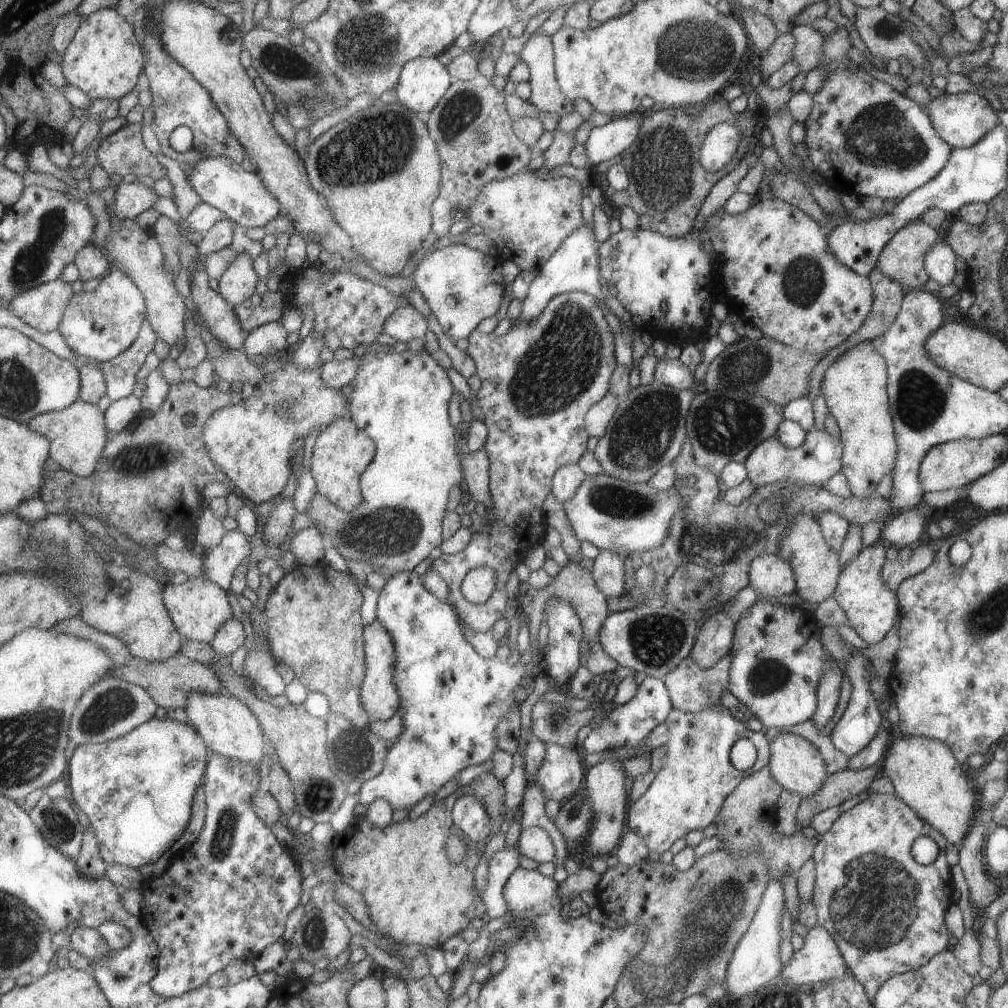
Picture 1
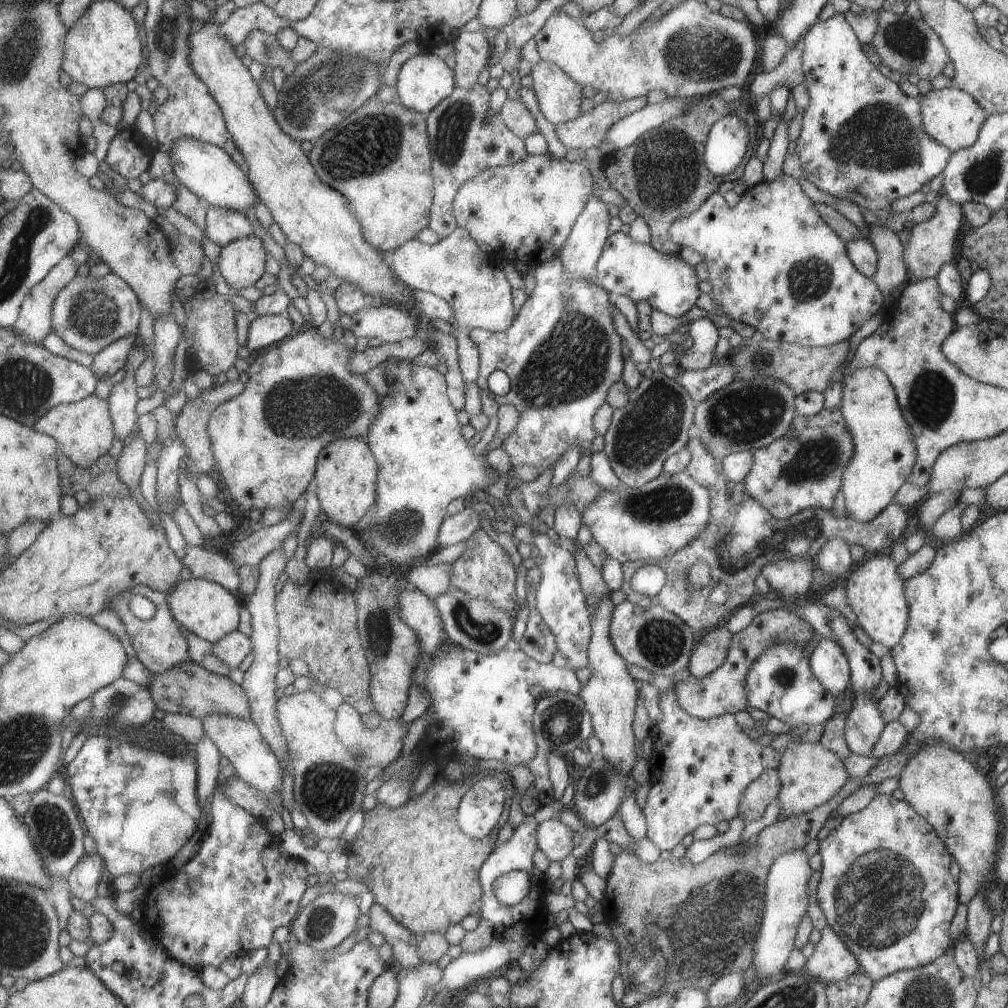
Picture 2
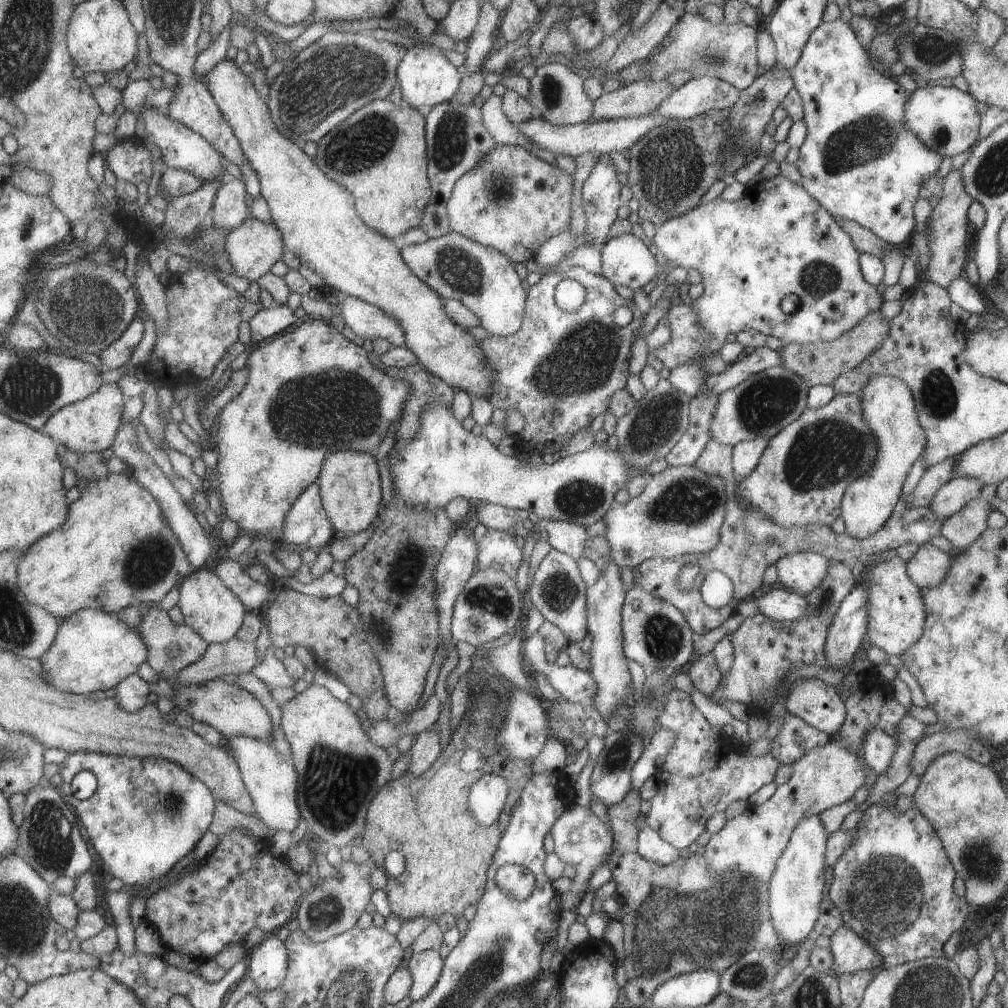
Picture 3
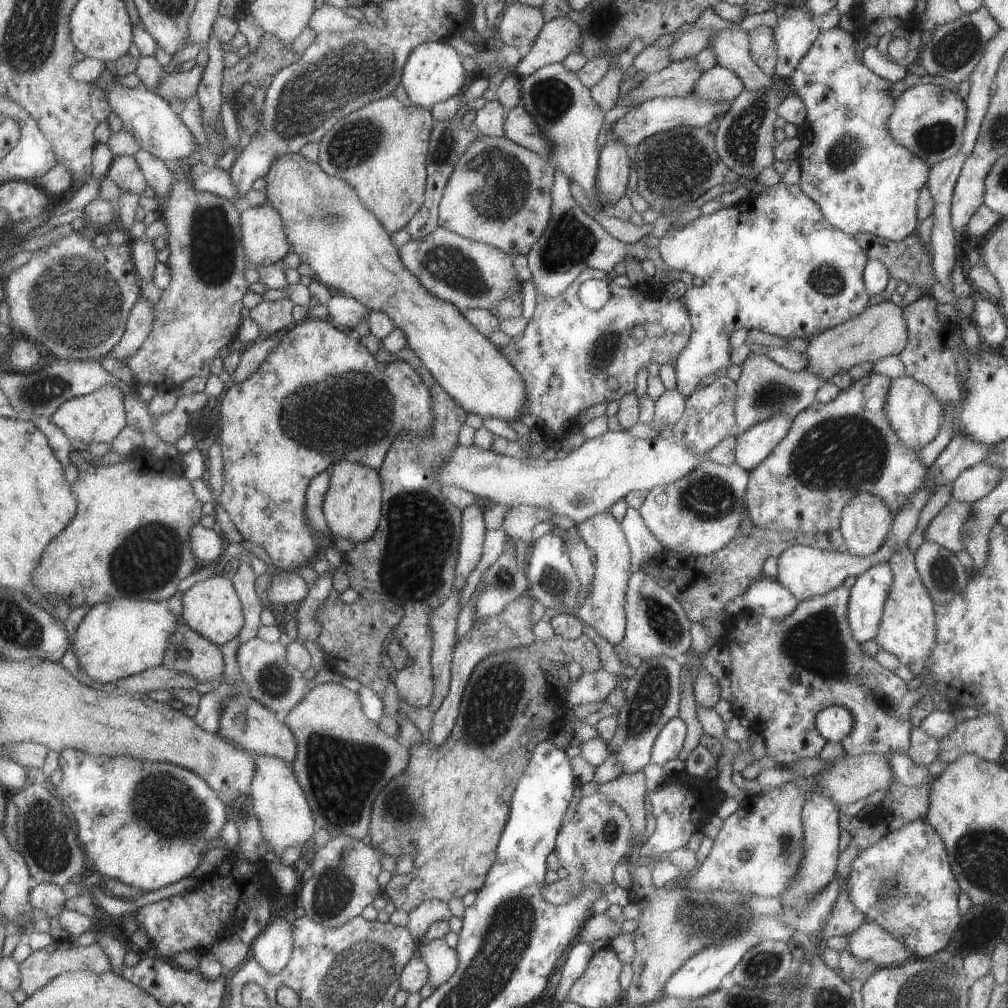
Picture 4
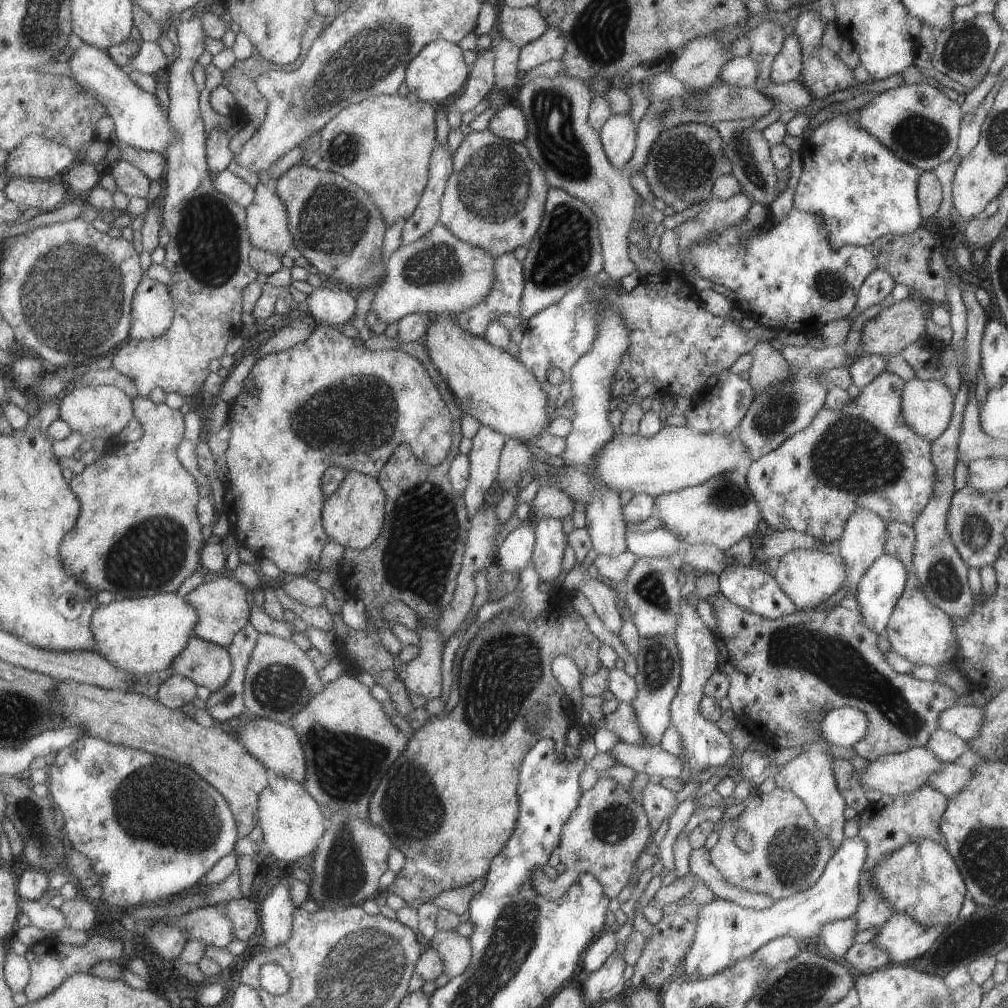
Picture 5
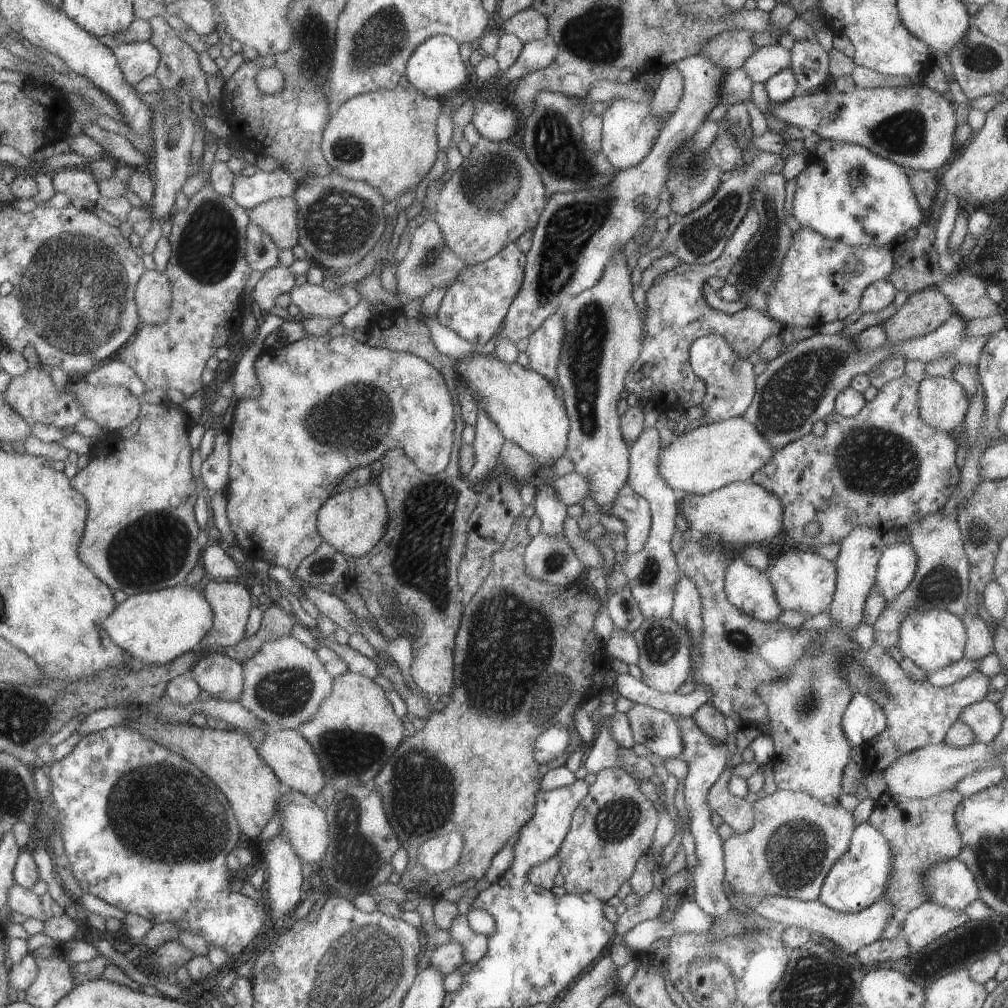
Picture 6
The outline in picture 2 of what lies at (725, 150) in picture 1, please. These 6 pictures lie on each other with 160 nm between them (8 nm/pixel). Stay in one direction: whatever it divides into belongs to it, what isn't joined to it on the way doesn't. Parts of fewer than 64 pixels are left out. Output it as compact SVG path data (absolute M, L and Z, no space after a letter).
M726 115L711 126L704 145L705 168L713 176L730 174L738 166L747 146L745 124L735 116Z

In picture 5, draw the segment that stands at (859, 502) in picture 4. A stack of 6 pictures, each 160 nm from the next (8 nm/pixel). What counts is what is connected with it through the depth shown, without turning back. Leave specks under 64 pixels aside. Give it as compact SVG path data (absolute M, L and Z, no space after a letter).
M857 508L849 520L845 522L843 533L839 538L839 549L837 553L841 556L845 564L845 580L843 586L847 587L847 595L855 596L857 584L861 576L865 574L867 568L879 557L884 554L884 545L886 542L886 524L875 514L865 508Z

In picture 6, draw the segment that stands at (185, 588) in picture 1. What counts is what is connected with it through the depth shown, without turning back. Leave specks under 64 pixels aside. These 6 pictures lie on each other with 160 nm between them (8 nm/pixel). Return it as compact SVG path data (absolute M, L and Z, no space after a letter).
M211 578L203 588L203 598L207 600L213 612L211 628L201 637L199 646L225 648L236 645L244 638L245 623L248 619L249 609L256 602L253 596L247 592L244 585L229 580L216 580Z

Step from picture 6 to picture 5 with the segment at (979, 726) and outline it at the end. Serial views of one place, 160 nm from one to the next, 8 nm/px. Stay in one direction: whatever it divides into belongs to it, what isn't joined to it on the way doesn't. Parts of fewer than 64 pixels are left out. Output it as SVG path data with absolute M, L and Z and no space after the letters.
M953 705L943 710L937 716L937 726L940 730L953 732L961 740L969 742L977 736L979 726L983 722L983 710L975 706L956 706Z

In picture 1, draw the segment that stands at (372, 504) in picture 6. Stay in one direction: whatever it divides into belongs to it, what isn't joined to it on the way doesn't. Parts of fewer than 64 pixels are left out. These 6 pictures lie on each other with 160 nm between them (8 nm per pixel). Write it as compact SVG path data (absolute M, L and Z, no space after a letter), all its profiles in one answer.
M337 418L319 432L311 454L310 472L316 491L335 508L352 511L362 499L359 479L373 458L373 441L350 418Z

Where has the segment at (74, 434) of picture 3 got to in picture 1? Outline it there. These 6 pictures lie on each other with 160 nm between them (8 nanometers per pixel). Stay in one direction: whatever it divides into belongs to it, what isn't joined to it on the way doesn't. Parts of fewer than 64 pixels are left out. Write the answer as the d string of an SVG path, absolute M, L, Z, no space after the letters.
M77 399L73 404L62 410L50 411L35 416L29 420L27 426L32 432L39 433L40 436L47 438L50 442L49 458L51 460L55 460L63 470L67 470L67 472L79 477L87 477L93 473L95 464L97 464L97 458L99 458L99 454L101 454L101 450L103 450L105 442L107 442L108 431L105 427L104 412L101 412L96 404L89 404L89 402L84 402L83 400Z

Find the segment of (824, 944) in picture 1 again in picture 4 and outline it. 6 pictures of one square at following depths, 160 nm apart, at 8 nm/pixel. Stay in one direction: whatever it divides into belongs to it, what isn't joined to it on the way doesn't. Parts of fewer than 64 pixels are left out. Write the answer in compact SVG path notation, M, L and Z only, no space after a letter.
M862 922L850 935L844 949L860 961L874 962L879 968L903 964L911 958L904 944L875 923Z

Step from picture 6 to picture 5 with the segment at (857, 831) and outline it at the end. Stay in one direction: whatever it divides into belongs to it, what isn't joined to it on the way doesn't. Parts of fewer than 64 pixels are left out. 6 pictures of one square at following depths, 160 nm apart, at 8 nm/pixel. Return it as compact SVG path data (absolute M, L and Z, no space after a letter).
M861 836L844 838L811 888L795 896L779 899L767 910L743 908L719 898L699 904L695 935L683 961L683 974L691 980L713 976L733 962L752 955L771 940L793 936L802 942L807 937L819 937L821 924L853 916L861 902L858 881L865 856L867 844Z

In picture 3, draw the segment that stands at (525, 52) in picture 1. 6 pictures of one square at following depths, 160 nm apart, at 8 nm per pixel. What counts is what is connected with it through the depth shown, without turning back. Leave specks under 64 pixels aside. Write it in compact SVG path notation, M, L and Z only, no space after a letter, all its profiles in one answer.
M542 62L538 64L535 74L528 80L530 95L527 99L533 113L557 126L573 125L577 122L590 120L592 102L585 94L584 80L577 73L560 63Z

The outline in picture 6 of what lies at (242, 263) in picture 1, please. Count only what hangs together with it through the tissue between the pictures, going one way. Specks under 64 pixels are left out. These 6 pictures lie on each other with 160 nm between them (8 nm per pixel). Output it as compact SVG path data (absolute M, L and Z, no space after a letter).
M278 197L257 204L248 220L257 224L278 250L292 249L297 243L297 204L292 197Z

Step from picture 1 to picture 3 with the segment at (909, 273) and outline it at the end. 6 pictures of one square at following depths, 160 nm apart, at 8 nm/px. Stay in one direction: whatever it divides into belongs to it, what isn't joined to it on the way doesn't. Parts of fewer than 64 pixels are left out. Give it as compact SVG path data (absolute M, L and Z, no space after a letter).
M950 170L944 177L941 185L939 200L932 208L927 222L920 226L926 238L929 261L924 270L927 281L947 288L948 284L959 275L963 275L965 265L965 252L967 252L967 209L972 198L964 191L959 171Z

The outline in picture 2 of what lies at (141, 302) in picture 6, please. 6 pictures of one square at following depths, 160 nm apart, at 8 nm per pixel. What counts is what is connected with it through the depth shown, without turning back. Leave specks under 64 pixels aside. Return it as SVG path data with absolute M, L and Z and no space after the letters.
M131 334L131 336L119 338L113 344L109 343L109 346L105 346L99 354L93 357L90 370L97 381L106 380L111 374L115 374L117 370L124 368L127 354L129 354L131 346L135 344L135 336L136 334Z

